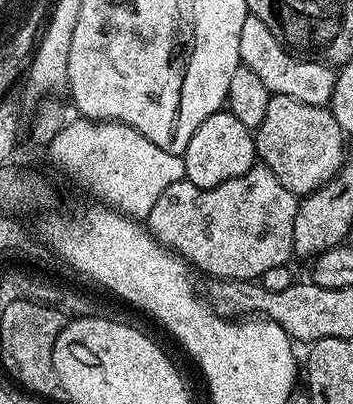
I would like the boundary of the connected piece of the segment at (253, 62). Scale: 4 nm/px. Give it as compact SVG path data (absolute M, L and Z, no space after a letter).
M254 16L243 18L239 33L239 58L241 67L255 73L272 95L295 98L295 102L307 102L307 106L324 108L335 90L337 72L330 65L290 52L275 38L275 34L271 34L271 30L267 30L267 25Z

